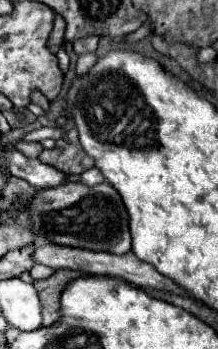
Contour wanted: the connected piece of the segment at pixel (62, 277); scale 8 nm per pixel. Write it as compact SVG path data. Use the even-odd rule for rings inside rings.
M59 269L47 279L33 281L33 287L37 289L43 305L43 327L51 327L59 319L59 295L65 289L65 285L75 277L79 277L77 271Z

